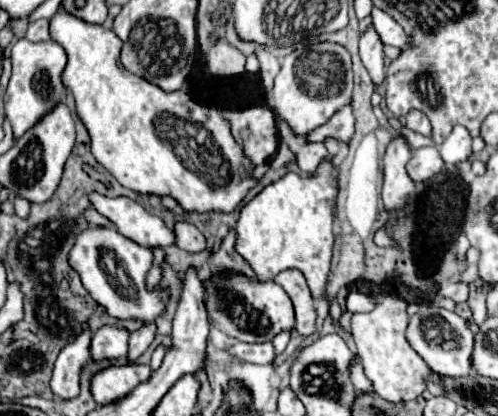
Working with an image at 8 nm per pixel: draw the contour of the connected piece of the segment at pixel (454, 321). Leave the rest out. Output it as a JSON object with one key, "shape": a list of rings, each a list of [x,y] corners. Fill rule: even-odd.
{"shape":[[[430,307],[430,315],[440,315],[446,319],[446,323],[452,327],[452,331],[456,333],[456,341],[458,347],[454,351],[446,351],[440,345],[432,345],[424,339],[422,335],[422,315],[414,315],[410,319],[406,337],[412,345],[412,349],[426,361],[426,365],[442,375],[442,377],[470,377],[474,375],[474,367],[470,367],[470,355],[474,351],[474,333],[470,331],[468,323],[458,317],[454,311],[446,311],[440,307]]]}

